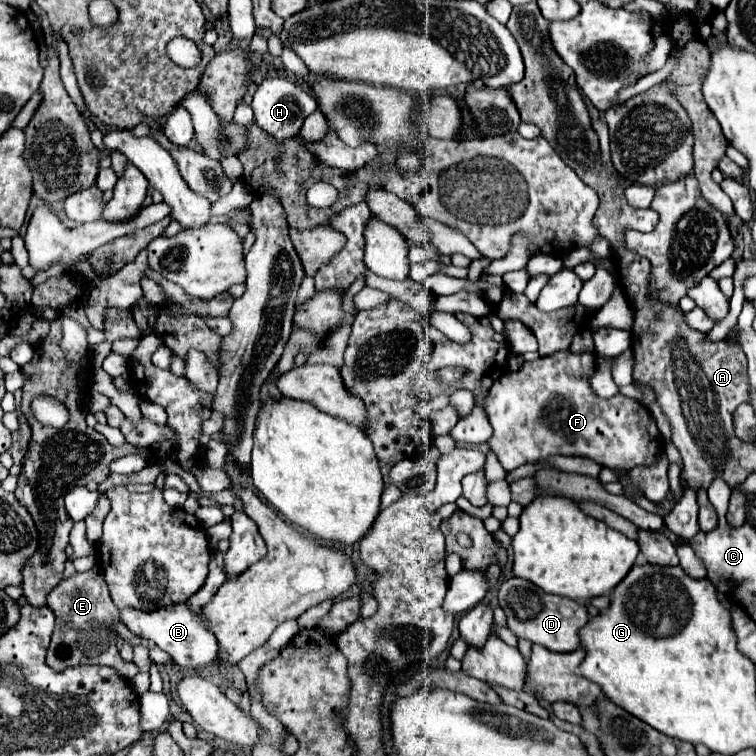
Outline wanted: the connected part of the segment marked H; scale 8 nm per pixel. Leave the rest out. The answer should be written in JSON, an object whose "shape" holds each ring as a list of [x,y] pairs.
{"shape":[[[266,78],[256,94],[254,94],[254,100],[252,100],[252,110],[254,110],[254,118],[256,118],[256,124],[266,130],[268,134],[276,136],[278,140],[286,140],[286,138],[292,138],[296,132],[300,132],[302,124],[304,124],[304,118],[308,114],[312,114],[314,110],[318,108],[316,100],[304,92],[298,84],[286,80],[286,78]]]}

